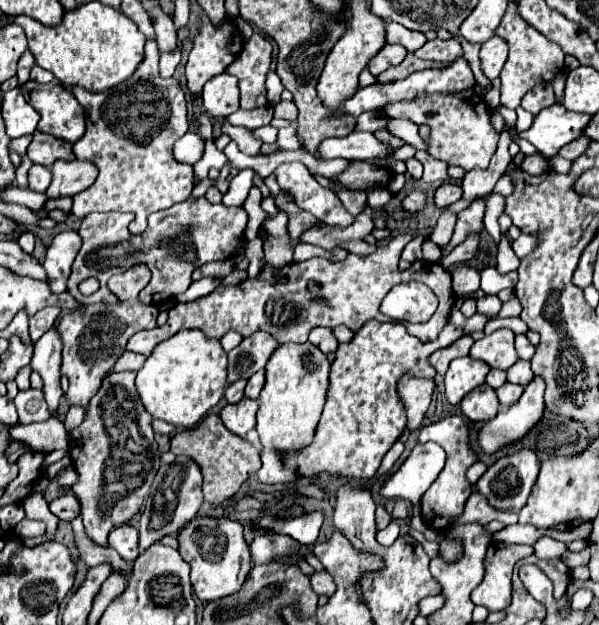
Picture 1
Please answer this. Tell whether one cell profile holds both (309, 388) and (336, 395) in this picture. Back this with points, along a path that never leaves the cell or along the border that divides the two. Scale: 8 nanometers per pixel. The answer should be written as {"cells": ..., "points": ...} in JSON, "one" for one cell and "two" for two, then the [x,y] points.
{"cells":"two","points":[[283,463],[280,451],[301,449],[312,442],[316,425],[320,420],[321,410],[325,403],[331,364]]}

